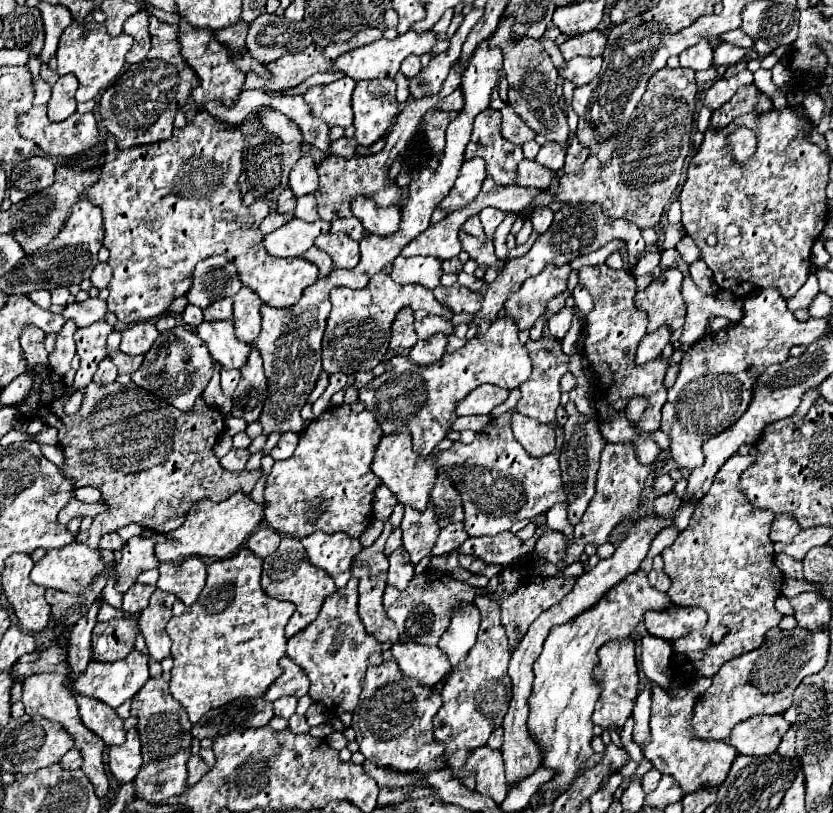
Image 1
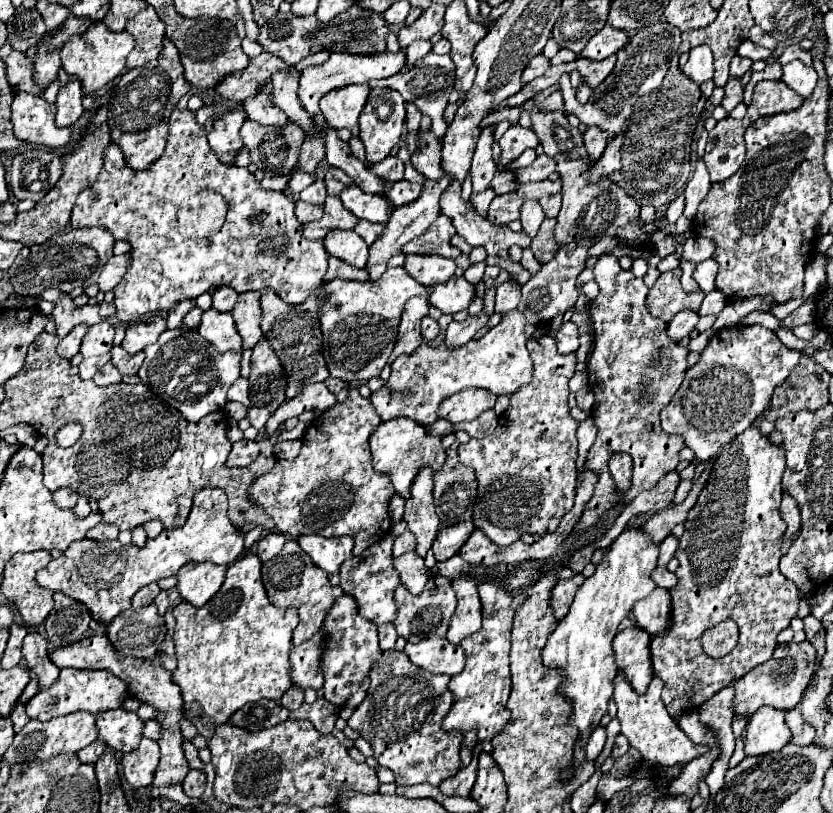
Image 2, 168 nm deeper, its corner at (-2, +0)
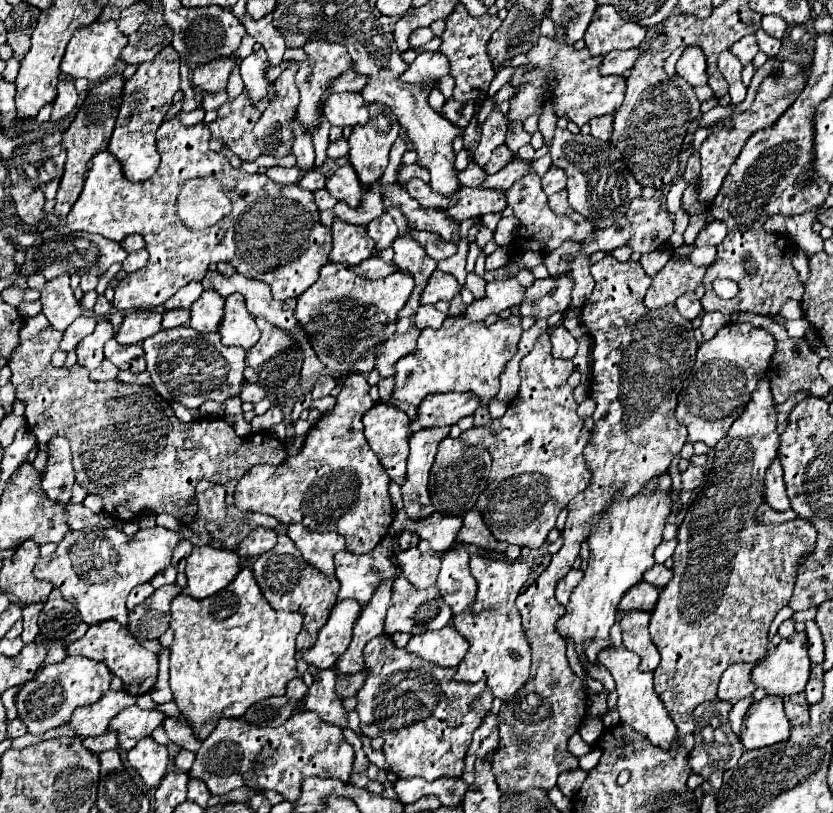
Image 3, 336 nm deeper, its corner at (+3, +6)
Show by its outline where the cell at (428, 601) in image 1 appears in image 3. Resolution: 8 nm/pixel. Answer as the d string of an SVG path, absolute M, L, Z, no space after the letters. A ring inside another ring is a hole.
M404 576L396 578L394 590L392 590L392 606L388 608L388 614L386 614L386 626L384 626L386 634L394 634L394 632L422 634L428 630L440 630L450 620L452 620L452 608L442 600L436 586L418 590Z

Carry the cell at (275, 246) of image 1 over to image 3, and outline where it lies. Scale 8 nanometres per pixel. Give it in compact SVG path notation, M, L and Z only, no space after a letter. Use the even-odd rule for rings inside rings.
M366 192L358 208L346 206L346 202L338 202L334 206L334 216L338 216L342 222L348 224L368 224L384 214L384 204L382 204L382 194L380 192Z

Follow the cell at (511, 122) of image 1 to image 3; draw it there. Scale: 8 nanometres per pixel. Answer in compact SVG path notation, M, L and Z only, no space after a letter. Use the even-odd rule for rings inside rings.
M502 144L502 146L498 146L498 148L494 150L492 158L486 162L484 172L486 172L486 174L496 174L496 172L502 170L510 160L512 160L512 152L508 150L506 144Z

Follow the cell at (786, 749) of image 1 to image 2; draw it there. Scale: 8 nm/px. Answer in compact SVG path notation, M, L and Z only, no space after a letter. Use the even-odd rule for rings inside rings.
M793 708L785 714L785 722L793 734L791 738L791 744L797 744L797 746L809 746L813 742L813 736L815 736L815 730L811 728L811 724L807 724L799 712L799 708Z

